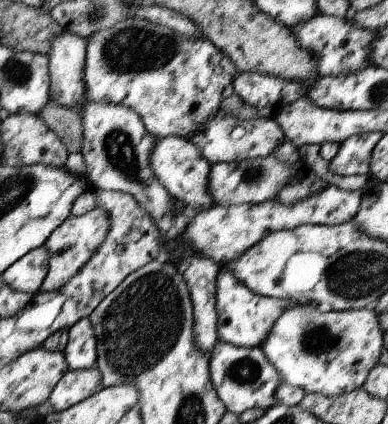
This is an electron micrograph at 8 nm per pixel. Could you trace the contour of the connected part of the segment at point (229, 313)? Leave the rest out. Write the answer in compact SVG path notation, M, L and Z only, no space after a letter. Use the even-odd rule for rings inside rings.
M221 270L217 279L216 311L218 316L218 335L221 341L234 344L238 347L260 347L269 336L273 325L282 315L287 304L305 302L303 300L285 300L275 297L264 297L249 290L242 282L239 282L233 273Z

